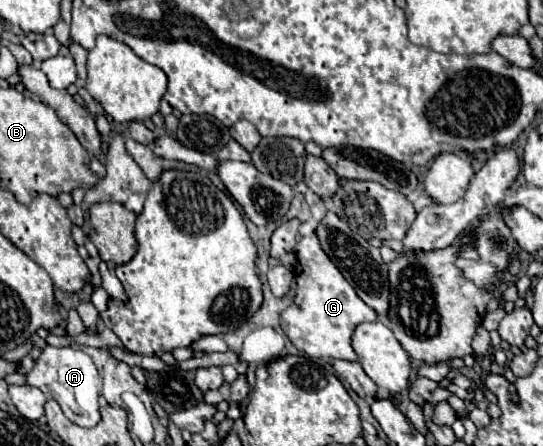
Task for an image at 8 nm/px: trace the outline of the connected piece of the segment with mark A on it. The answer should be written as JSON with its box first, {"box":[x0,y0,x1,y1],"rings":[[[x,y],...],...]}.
{"box":[26,347,100,427],"rings":[[[44,347],[34,369],[26,375],[26,383],[40,389],[48,399],[58,401],[64,415],[72,423],[80,427],[94,427],[100,421],[100,375],[92,359],[84,355],[84,351],[74,347]]]}

